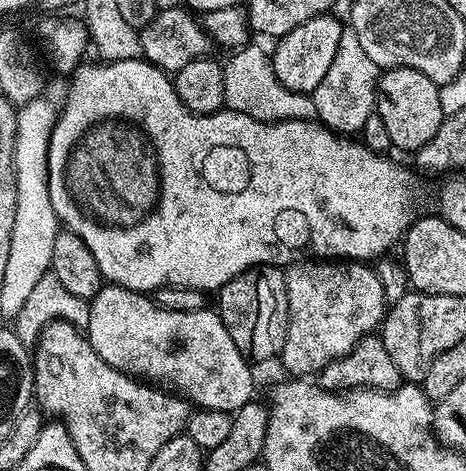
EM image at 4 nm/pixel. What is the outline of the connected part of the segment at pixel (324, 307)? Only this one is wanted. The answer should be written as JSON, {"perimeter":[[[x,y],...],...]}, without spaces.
{"perimeter":[[[309,258],[303,262],[297,262],[287,269],[284,277],[284,291],[286,293],[286,312],[288,308],[288,333],[283,333],[282,347],[279,349],[279,359],[284,359],[284,368],[296,378],[308,378],[313,374],[319,374],[330,362],[342,358],[363,336],[375,333],[381,327],[386,315],[386,299],[383,292],[383,284],[379,280],[379,274],[375,267],[364,262],[341,262],[331,258]]]}

